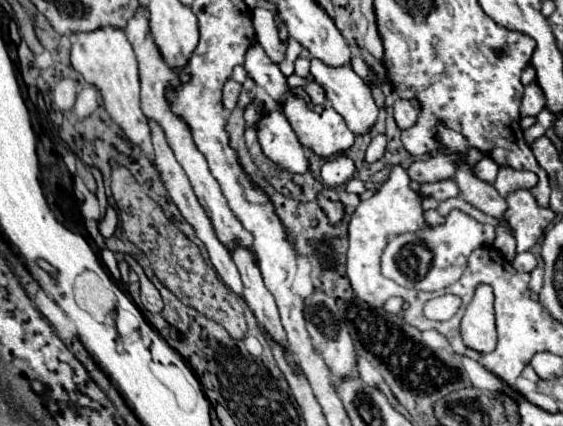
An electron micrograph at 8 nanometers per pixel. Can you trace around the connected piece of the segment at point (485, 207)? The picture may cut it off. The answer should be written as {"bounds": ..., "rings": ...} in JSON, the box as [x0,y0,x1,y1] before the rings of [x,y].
{"bounds":[455,164,513,234],"rings":[[[459,164],[459,170],[455,174],[455,180],[459,184],[459,190],[463,194],[463,198],[473,204],[475,208],[479,208],[481,212],[493,216],[499,220],[499,224],[503,224],[511,234],[513,228],[509,226],[509,222],[505,220],[505,210],[507,210],[507,202],[505,198],[499,196],[499,192],[495,192],[495,188],[479,178],[473,176],[471,168],[465,164]]]}

